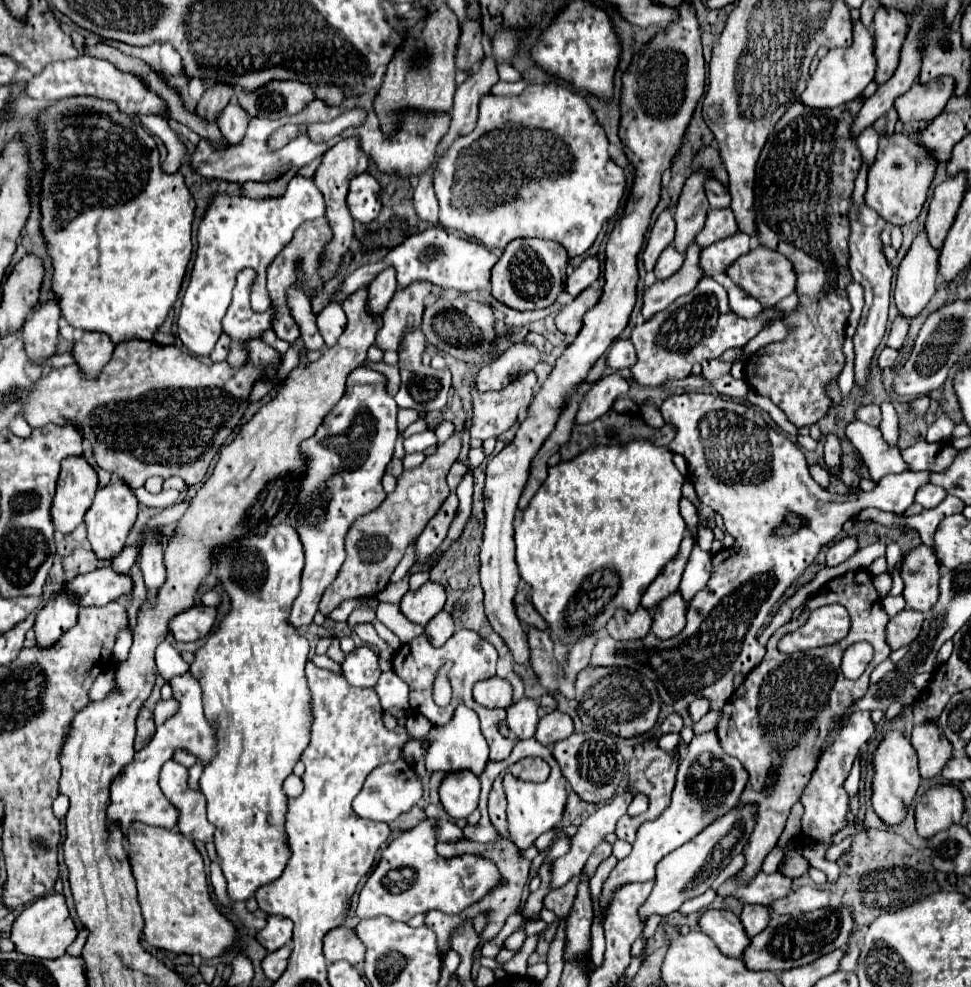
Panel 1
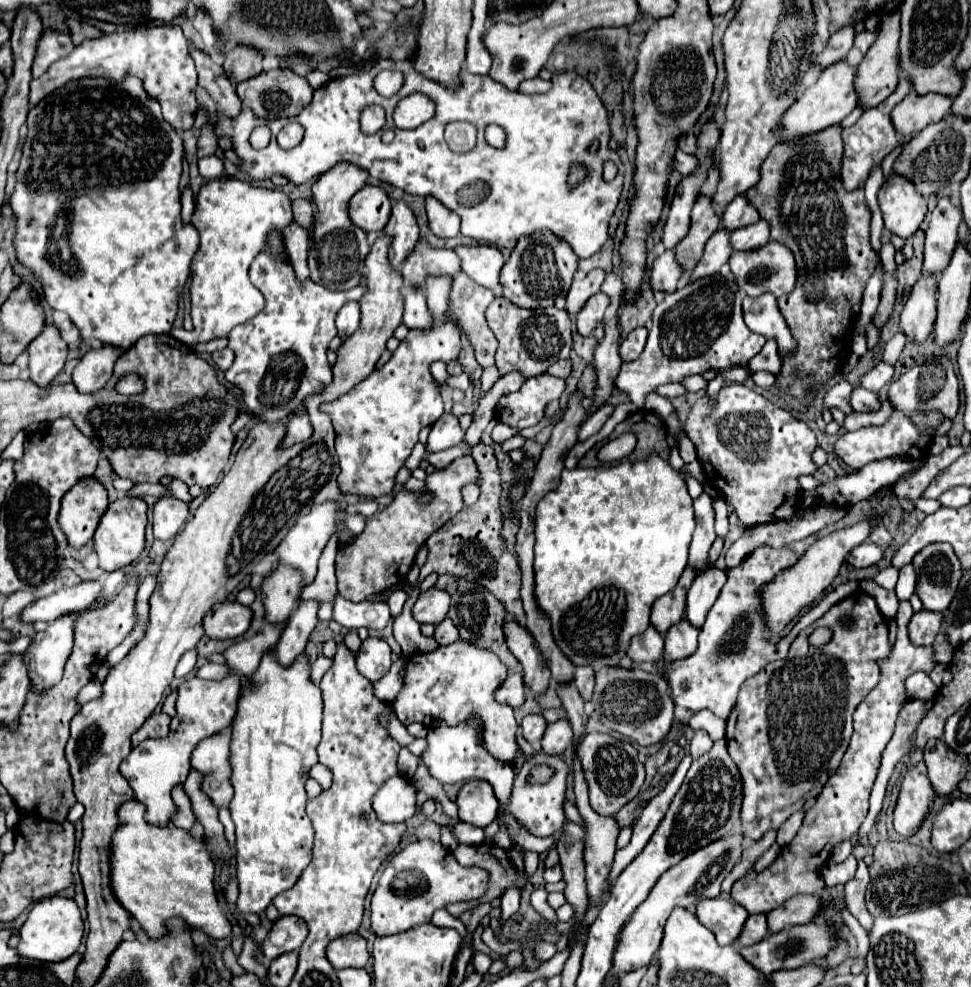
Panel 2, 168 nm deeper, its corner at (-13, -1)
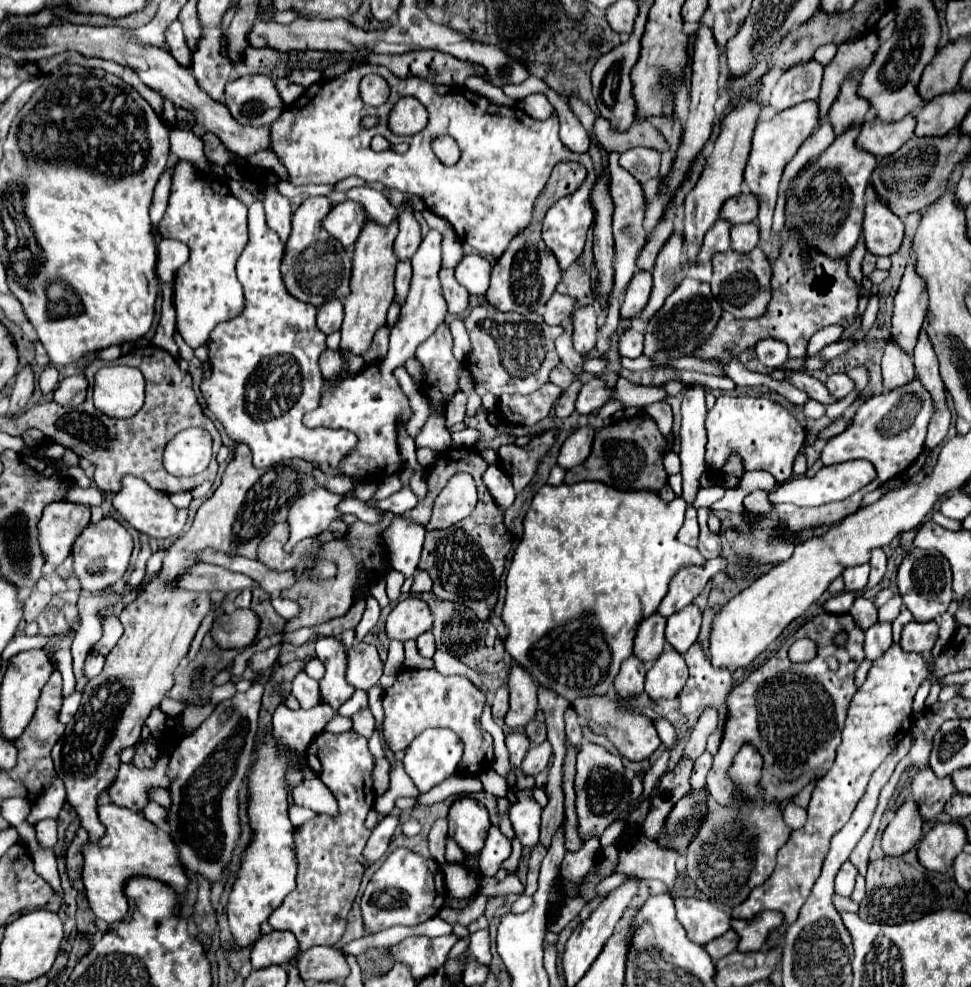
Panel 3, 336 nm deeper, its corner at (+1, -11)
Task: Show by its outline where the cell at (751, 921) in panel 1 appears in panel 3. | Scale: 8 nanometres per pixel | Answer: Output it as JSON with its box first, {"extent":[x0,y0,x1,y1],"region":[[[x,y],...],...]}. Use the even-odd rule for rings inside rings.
{"extent":[705,929,737,961],"region":[[[729,929],[729,931],[723,933],[721,937],[709,941],[709,943],[705,945],[705,951],[709,953],[709,957],[711,957],[713,961],[719,961],[721,957],[733,953],[735,947],[737,947],[737,933],[733,933],[733,929]]]}

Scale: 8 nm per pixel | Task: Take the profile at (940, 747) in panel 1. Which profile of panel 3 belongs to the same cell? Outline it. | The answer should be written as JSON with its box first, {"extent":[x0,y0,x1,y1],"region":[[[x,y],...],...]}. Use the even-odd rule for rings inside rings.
{"extent":[911,769,953,821],"region":[[[931,769],[917,771],[913,783],[911,783],[913,799],[919,807],[919,815],[925,821],[933,821],[945,807],[945,803],[953,797],[953,781],[951,777],[937,779]]]}

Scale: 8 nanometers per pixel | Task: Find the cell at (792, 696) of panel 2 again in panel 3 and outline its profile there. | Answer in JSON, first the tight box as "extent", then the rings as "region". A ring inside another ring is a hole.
{"extent":[707,611,865,805],"region":[[[823,611],[823,613],[815,615],[813,619],[809,619],[809,621],[807,621],[807,623],[805,623],[805,625],[803,625],[803,627],[801,627],[801,629],[799,629],[799,631],[797,631],[797,633],[795,633],[795,635],[793,635],[793,637],[791,637],[791,639],[789,639],[787,643],[785,643],[785,645],[783,645],[783,647],[781,647],[781,649],[779,649],[779,651],[777,651],[777,653],[775,653],[775,655],[773,655],[771,659],[767,659],[767,661],[765,661],[765,663],[763,663],[761,667],[757,667],[757,669],[755,669],[755,671],[753,671],[753,673],[751,673],[751,675],[749,675],[749,677],[747,677],[747,679],[745,679],[743,683],[739,683],[739,685],[737,685],[737,687],[735,687],[735,689],[733,689],[733,691],[729,693],[729,697],[727,697],[727,707],[729,707],[729,717],[727,717],[727,723],[725,723],[725,735],[723,735],[723,741],[721,741],[721,747],[719,747],[719,751],[717,751],[715,759],[713,759],[713,767],[711,767],[711,771],[707,773],[707,789],[709,789],[711,797],[713,797],[713,799],[715,799],[715,801],[717,801],[719,805],[739,805],[739,803],[743,801],[741,793],[737,793],[737,789],[733,789],[733,785],[729,785],[729,775],[727,775],[727,771],[729,771],[729,767],[731,767],[731,761],[733,761],[733,757],[735,757],[735,753],[737,753],[737,749],[741,749],[741,745],[743,745],[745,741],[753,743],[753,745],[755,745],[755,747],[759,749],[759,753],[763,755],[763,759],[765,759],[765,765],[763,765],[763,779],[761,779],[761,785],[763,785],[763,791],[765,791],[765,797],[767,797],[767,799],[775,799],[775,801],[785,801],[785,799],[793,797],[795,793],[799,793],[799,791],[801,791],[801,789],[803,789],[803,787],[805,787],[805,785],[807,785],[809,781],[813,781],[813,779],[821,779],[821,777],[823,777],[823,775],[825,775],[825,773],[827,773],[827,771],[831,769],[831,765],[833,765],[833,761],[835,761],[835,755],[837,755],[837,747],[839,747],[839,743],[841,743],[841,731],[843,731],[843,721],[845,721],[845,715],[847,715],[847,709],[849,709],[849,701],[851,701],[851,697],[853,697],[853,695],[855,695],[855,691],[857,691],[857,689],[855,689],[855,683],[853,683],[853,675],[855,675],[855,669],[857,669],[857,667],[859,667],[859,665],[863,663],[863,659],[865,659],[865,653],[863,653],[863,631],[861,631],[861,629],[859,629],[859,627],[855,625],[855,621],[853,621],[853,617],[849,617],[849,613],[843,613],[843,615],[833,615],[833,613],[827,613],[827,611]],[[837,633],[845,633],[845,635],[847,635],[847,641],[845,641],[845,645],[843,645],[843,647],[837,647],[837,645],[835,645],[835,635],[837,635]],[[803,637],[805,637],[805,639],[811,639],[811,641],[815,641],[815,643],[817,643],[817,655],[815,655],[815,659],[813,659],[813,661],[809,661],[809,663],[793,663],[793,661],[791,661],[791,659],[787,657],[787,649],[789,649],[789,645],[791,645],[791,643],[793,643],[795,639],[803,639]],[[787,643],[789,643],[789,645],[787,645]]]}

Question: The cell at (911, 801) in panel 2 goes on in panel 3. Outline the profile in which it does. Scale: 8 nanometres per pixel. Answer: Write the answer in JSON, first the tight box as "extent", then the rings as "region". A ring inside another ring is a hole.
{"extent":[883,799,923,857],"region":[[[913,799],[905,801],[897,813],[895,819],[887,825],[883,833],[883,851],[889,857],[901,857],[907,851],[911,851],[919,837],[921,837],[921,827],[923,819],[917,813],[917,805]]]}

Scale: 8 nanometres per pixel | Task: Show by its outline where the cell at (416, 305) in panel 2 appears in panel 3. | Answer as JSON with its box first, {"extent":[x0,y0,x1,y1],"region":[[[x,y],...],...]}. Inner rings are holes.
{"extent":[395,259,411,305],"region":[[[405,259],[397,263],[397,273],[395,273],[395,293],[399,305],[403,305],[405,301],[405,293],[409,291],[409,281],[411,281],[411,261]]]}

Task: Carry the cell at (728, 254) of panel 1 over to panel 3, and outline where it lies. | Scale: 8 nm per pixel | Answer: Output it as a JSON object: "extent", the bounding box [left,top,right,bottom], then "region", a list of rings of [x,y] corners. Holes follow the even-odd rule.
{"extent":[731,223,759,253],"region":[[[741,223],[733,225],[731,233],[731,249],[739,253],[749,253],[759,245],[759,227],[757,223]]]}

